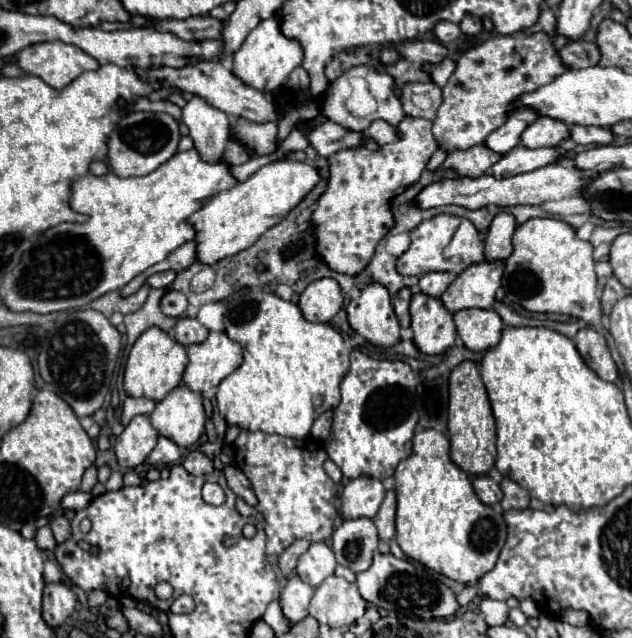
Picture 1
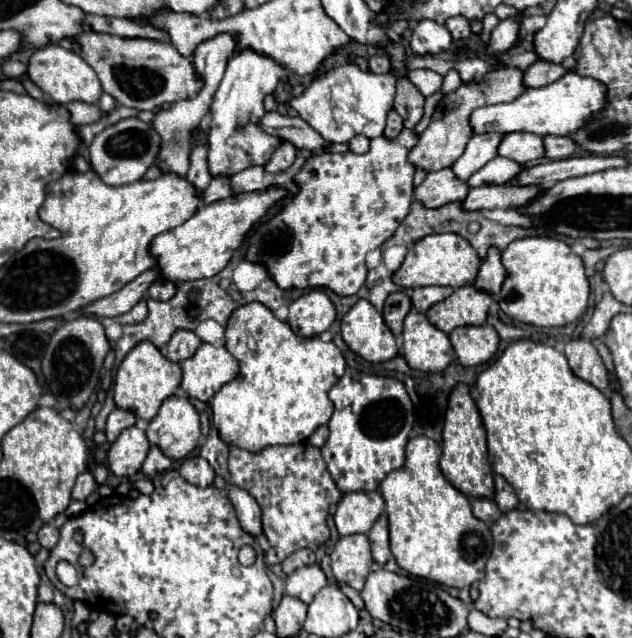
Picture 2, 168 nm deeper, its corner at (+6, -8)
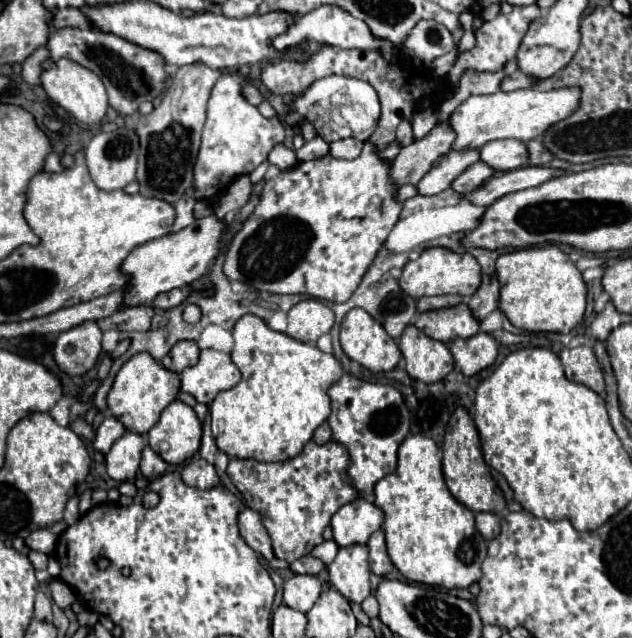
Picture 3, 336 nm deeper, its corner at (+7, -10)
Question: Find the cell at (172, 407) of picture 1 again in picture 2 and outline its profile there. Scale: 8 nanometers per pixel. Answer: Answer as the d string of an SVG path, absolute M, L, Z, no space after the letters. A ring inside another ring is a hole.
M167 398L157 416L147 426L147 440L161 448L171 460L181 460L193 452L201 436L199 414L189 398Z

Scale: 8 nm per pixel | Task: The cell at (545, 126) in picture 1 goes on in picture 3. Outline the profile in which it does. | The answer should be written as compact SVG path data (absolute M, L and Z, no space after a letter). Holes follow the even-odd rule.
M496 140L480 148L480 160L494 170L516 170L528 162L528 150L524 142Z

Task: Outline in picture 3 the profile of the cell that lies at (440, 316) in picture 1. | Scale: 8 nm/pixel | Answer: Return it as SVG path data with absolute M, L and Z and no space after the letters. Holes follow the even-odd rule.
M408 326L398 342L412 380L424 384L440 382L454 368L454 358L446 344L428 338L416 326Z

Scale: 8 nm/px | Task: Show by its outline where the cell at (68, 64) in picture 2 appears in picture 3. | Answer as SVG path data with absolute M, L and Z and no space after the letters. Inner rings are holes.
M68 58L52 62L50 70L42 72L42 86L44 86L46 94L52 98L52 102L62 106L80 124L98 124L106 116L108 96L106 96L106 88L102 84L102 80L92 70L72 62Z

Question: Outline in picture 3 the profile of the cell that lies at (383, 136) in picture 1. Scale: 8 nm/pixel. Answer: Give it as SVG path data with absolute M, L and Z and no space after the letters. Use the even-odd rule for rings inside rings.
M356 138L336 140L336 142L330 144L330 150L328 150L330 156L334 156L334 158L346 158L346 160L358 158L360 152L362 152L362 142L356 140Z

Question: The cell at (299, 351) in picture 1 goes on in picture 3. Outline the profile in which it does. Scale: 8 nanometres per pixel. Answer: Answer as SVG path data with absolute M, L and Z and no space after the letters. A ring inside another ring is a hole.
M246 314L236 322L232 362L240 368L242 380L230 390L220 392L210 404L212 434L218 448L230 458L248 458L258 462L282 462L300 454L306 442L312 440L314 430L330 416L328 388L340 380L342 366L332 354L324 354L316 344L304 344L286 334L274 332L254 314Z

